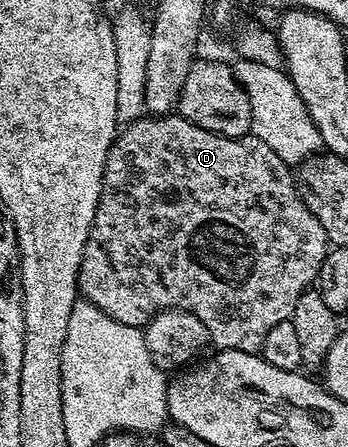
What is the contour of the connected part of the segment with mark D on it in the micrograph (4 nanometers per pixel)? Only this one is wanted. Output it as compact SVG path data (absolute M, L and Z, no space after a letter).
M171 112L161 116L143 116L119 129L112 148L108 152L106 171L102 177L102 195L96 208L94 223L84 248L82 263L78 269L78 292L85 301L96 304L100 312L120 320L120 324L144 328L154 319L154 315L164 310L186 310L208 328L211 343L218 350L239 350L257 354L264 344L264 336L276 324L287 321L296 308L296 300L305 290L311 289L318 281L318 273L328 253L326 229L312 216L302 194L298 191L296 174L286 165L264 140L253 136L225 138L208 132L188 120Z

